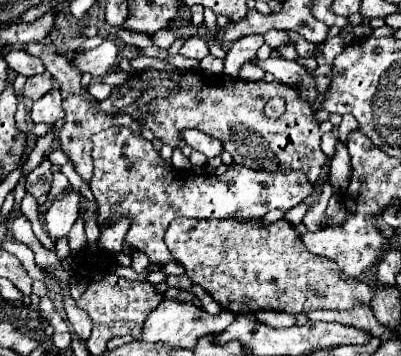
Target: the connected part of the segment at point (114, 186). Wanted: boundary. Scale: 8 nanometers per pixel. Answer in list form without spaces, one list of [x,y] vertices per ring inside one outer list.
[[[128,127],[100,131],[92,135],[92,143],[94,175],[90,191],[98,205],[96,217],[100,229],[130,217],[132,223],[124,241],[132,249],[146,253],[150,263],[160,267],[174,261],[164,243],[164,233],[176,217],[256,221],[272,209],[292,209],[292,205],[302,203],[312,193],[312,185],[300,171],[268,173],[232,165],[224,175],[210,175],[196,173],[194,169],[174,169],[154,149],[152,141],[138,137]]]

